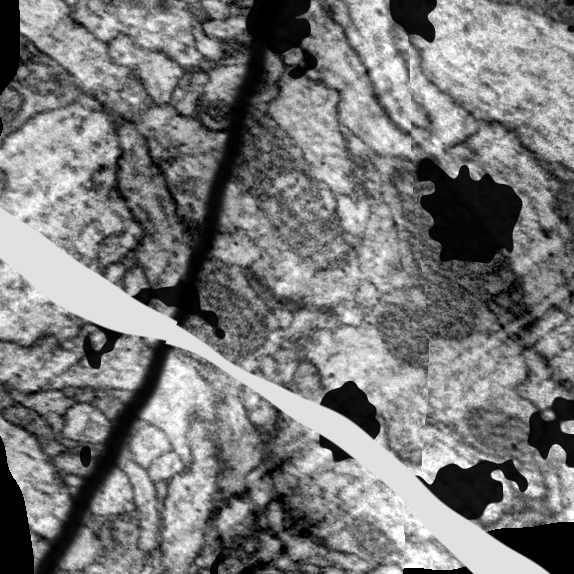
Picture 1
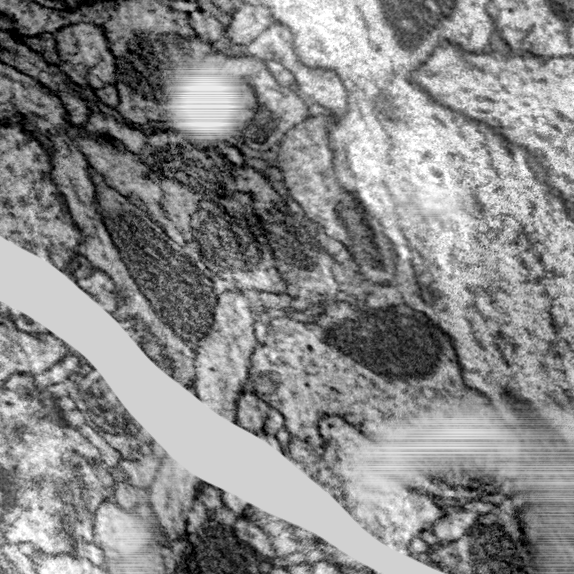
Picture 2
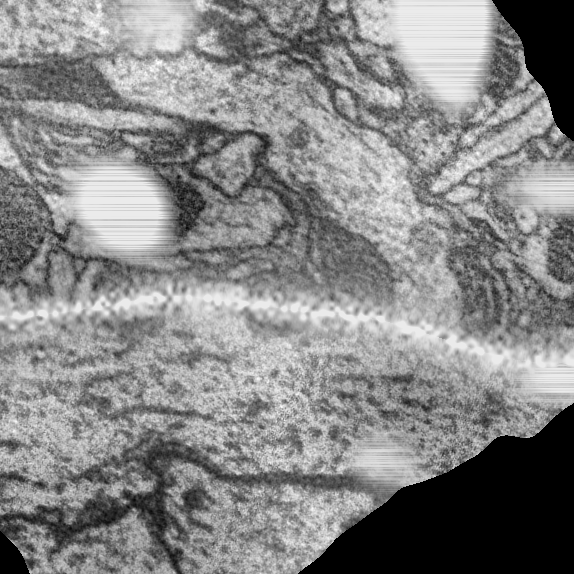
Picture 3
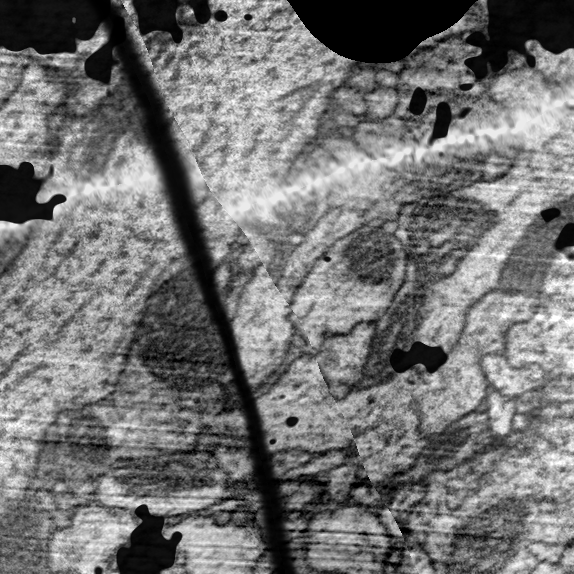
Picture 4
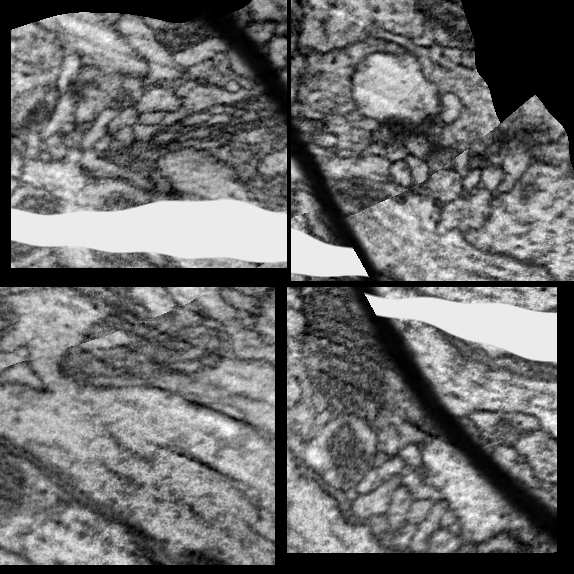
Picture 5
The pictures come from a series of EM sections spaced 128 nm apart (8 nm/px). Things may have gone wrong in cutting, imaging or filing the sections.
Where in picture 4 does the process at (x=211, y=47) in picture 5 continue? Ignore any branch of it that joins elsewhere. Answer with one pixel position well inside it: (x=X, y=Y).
(x=224, y=555)

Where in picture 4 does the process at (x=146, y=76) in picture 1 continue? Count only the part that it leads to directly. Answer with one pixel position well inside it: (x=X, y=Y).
(x=523, y=94)

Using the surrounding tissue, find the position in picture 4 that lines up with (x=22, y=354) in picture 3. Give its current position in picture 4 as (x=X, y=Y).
(x=303, y=111)

